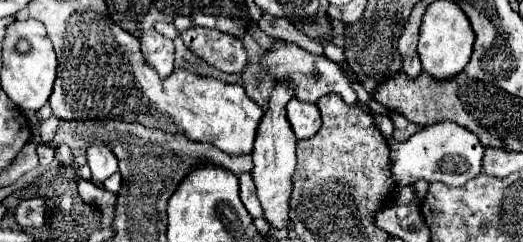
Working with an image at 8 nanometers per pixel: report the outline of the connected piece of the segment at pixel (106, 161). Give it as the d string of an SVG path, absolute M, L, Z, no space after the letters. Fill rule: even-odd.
M90 146L88 148L88 166L92 170L92 182L102 184L108 176L118 172L118 160L108 146Z

